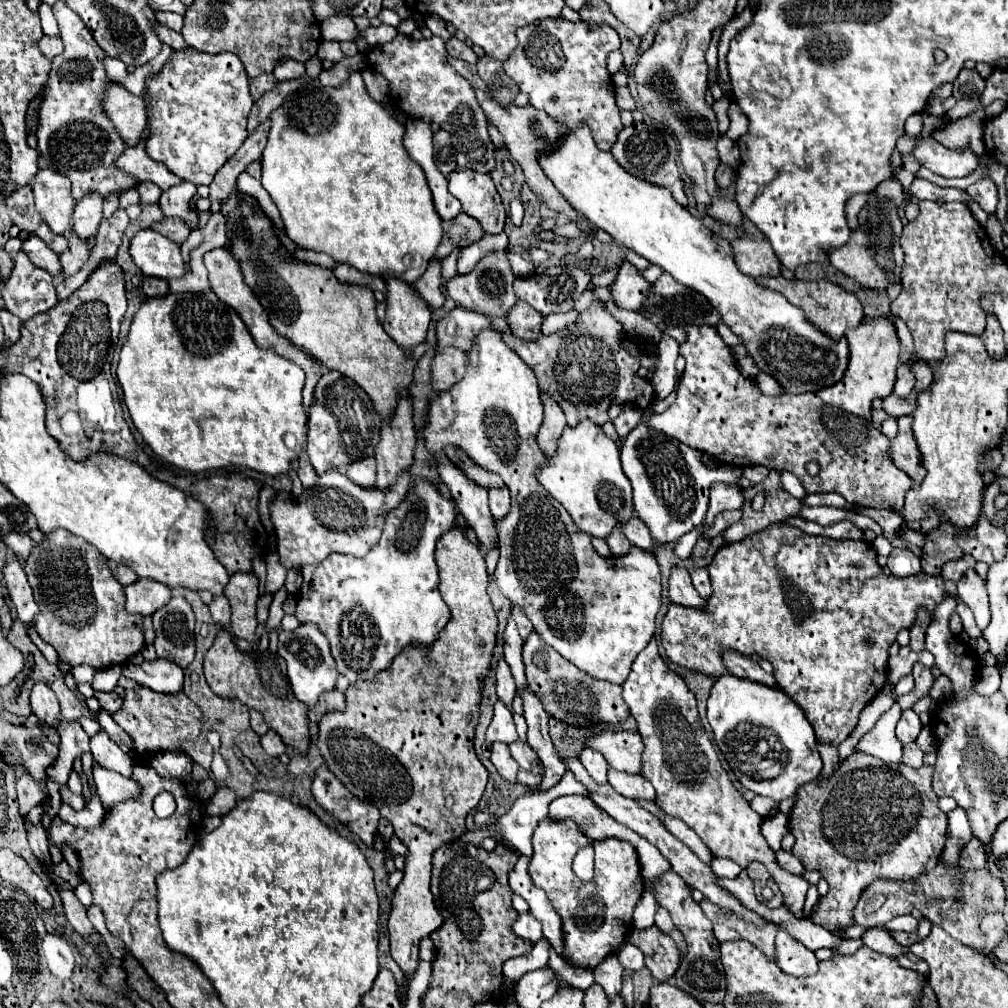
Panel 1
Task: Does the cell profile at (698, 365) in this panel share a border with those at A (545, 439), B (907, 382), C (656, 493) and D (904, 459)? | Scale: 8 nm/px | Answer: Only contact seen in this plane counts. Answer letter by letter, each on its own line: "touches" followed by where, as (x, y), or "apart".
A: apart
B: touches (896, 374)
C: touches (671, 437)
D: touches (898, 466)

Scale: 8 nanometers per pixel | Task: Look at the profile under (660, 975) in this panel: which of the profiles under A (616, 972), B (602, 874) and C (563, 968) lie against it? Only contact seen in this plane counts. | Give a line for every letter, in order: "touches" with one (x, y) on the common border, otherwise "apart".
A: apart
B: touches (629, 934)
C: apart

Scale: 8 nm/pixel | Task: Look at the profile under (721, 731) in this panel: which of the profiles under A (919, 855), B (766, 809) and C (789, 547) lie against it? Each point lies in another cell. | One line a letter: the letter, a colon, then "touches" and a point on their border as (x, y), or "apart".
A: touches (804, 784)
B: touches (768, 797)
C: touches (801, 710)

